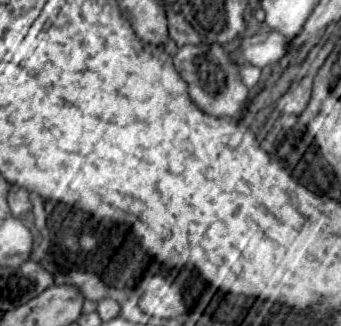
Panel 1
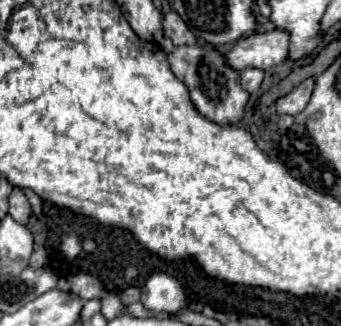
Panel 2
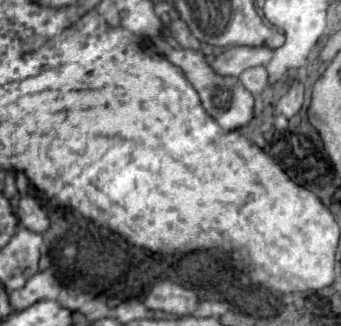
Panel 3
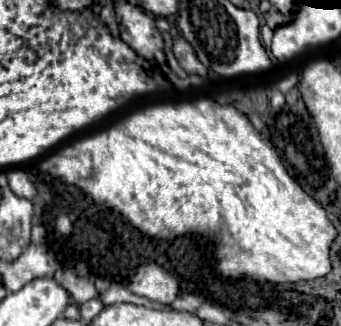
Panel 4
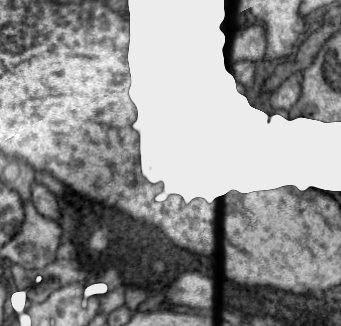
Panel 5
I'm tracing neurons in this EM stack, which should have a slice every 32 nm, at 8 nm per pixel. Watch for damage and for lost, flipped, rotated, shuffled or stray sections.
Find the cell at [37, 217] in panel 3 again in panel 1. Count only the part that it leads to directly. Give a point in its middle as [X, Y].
[19, 204]

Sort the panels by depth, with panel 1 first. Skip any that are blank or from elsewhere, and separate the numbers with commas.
1, 2, 5, 4, 3

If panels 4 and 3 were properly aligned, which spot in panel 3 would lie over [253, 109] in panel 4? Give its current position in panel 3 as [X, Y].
[258, 130]

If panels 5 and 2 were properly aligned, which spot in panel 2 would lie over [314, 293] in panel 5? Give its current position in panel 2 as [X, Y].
[313, 291]

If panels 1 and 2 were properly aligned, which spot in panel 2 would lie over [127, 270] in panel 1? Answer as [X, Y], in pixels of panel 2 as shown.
[130, 269]

